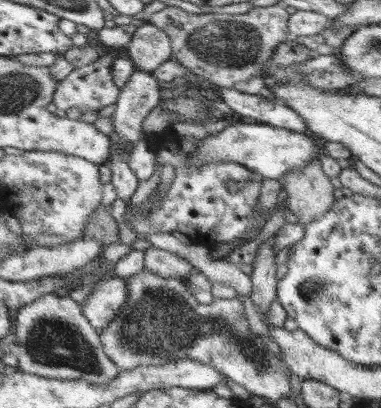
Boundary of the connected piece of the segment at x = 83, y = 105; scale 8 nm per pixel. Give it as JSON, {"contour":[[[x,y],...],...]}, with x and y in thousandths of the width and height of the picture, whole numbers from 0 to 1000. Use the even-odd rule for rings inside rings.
{"contour":[[[262,140],[226,162],[189,169],[142,218],[136,250],[165,272],[199,262],[220,275],[257,275],[307,248],[304,206],[294,201],[294,152],[302,142]]]}

